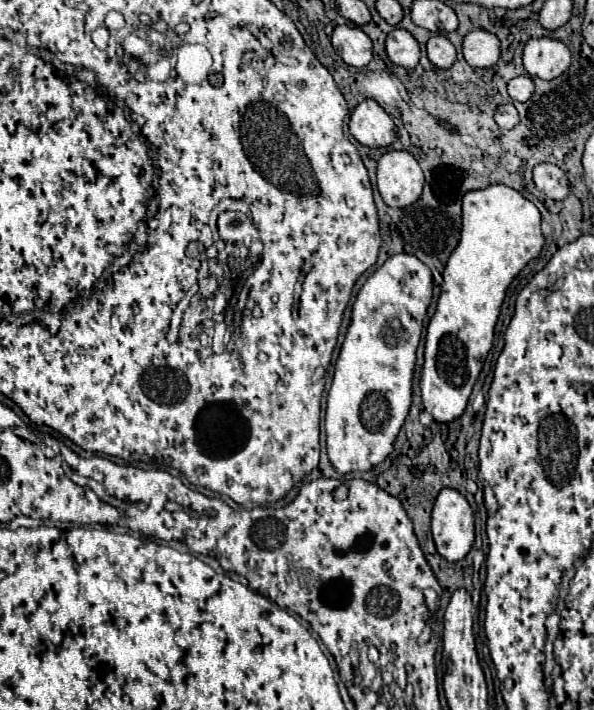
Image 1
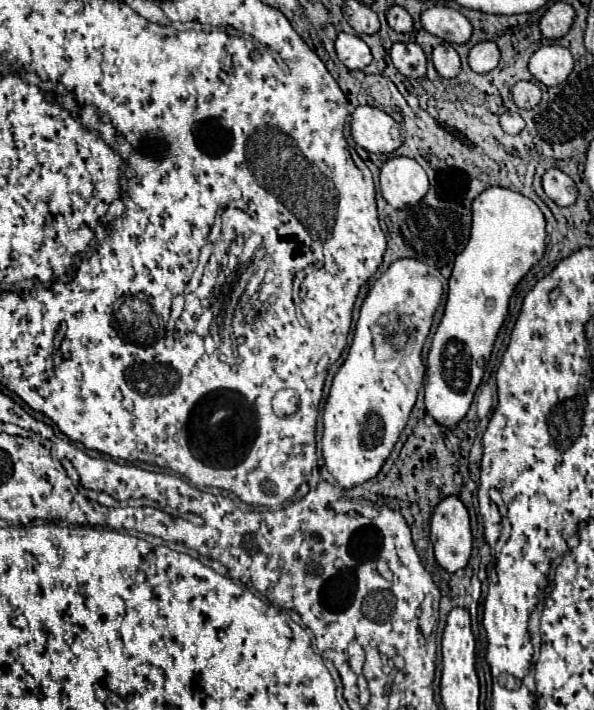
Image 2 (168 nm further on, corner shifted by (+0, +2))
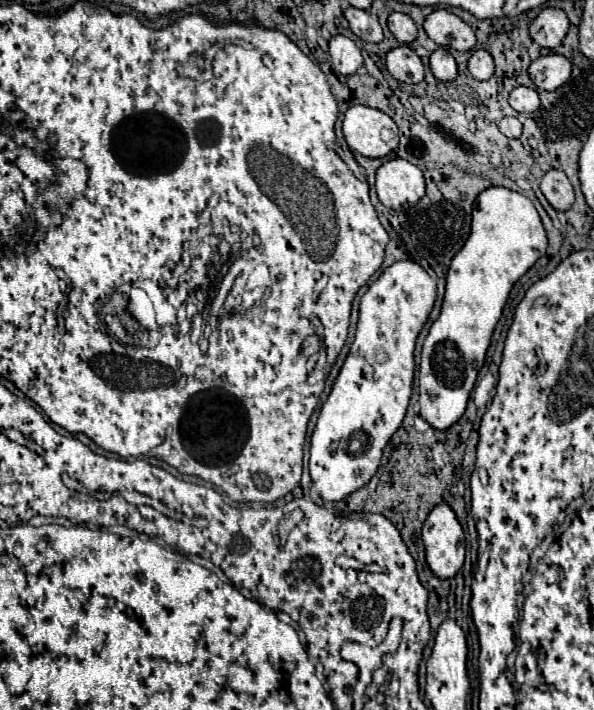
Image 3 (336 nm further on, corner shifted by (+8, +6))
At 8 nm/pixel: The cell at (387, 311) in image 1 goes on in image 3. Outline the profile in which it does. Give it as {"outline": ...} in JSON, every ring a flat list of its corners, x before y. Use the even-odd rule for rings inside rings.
{"outline":[[401,260,391,264,361,298,355,342,311,436,309,472,323,502,343,500,375,476,383,448,405,418,415,372,415,340,433,310,435,296,435,280,417,262]]}

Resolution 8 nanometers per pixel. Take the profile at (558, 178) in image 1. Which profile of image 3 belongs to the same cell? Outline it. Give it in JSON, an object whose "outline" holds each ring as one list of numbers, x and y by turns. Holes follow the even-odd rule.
{"outline":[[549,170,543,176,541,182,541,192,547,198,547,202,557,210,569,210,575,202,575,194,573,194,573,186,569,182,569,178,561,172,561,170]]}

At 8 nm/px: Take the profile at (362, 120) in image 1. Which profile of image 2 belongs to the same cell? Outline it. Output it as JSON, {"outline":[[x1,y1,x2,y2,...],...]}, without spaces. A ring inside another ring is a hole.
{"outline":[[375,106,355,108,351,114,351,136,361,148,373,154,389,154,405,140,401,126,387,112]]}

